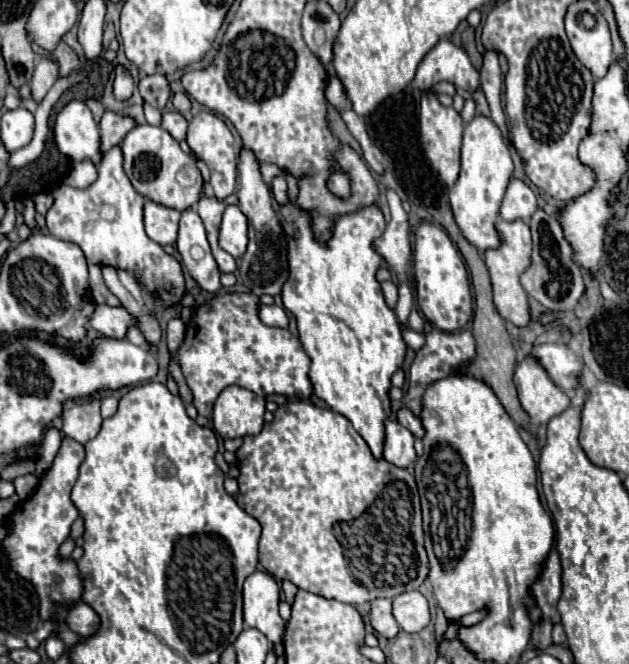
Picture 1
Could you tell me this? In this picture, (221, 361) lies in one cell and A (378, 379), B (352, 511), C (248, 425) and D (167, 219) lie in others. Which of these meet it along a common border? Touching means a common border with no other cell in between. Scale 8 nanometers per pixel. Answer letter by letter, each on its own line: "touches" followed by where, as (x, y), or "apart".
A: touches (309, 360)
B: touches (299, 400)
C: touches (239, 386)
D: apart

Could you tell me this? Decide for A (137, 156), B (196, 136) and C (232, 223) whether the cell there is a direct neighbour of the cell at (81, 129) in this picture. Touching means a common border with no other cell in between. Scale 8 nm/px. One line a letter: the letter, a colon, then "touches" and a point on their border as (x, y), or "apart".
A: apart
B: apart
C: apart

